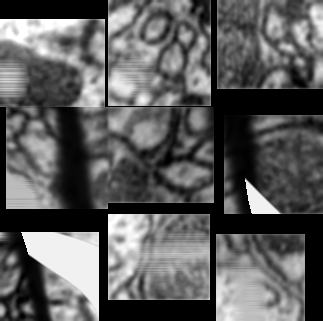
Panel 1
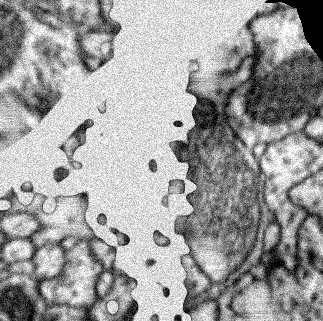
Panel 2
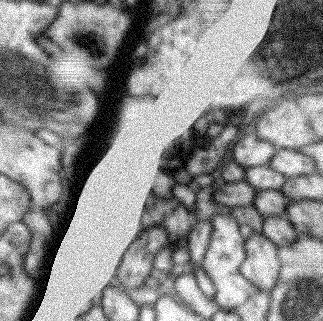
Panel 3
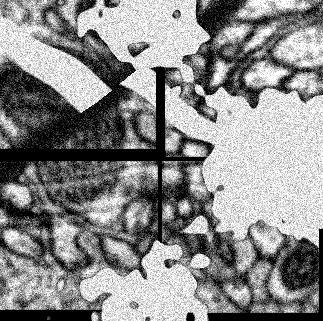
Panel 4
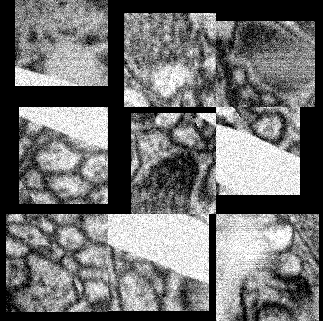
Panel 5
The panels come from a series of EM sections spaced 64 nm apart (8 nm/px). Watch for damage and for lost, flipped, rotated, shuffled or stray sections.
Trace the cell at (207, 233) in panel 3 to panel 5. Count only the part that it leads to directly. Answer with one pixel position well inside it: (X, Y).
(13, 273)

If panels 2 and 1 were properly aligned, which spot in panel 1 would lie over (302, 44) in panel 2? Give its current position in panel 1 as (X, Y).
(10, 35)

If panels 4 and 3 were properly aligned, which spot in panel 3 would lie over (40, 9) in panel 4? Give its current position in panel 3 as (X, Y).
(25, 25)

